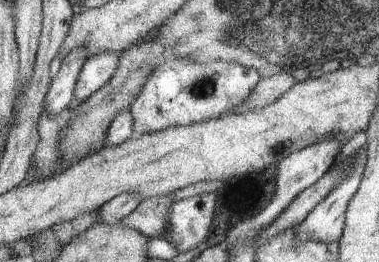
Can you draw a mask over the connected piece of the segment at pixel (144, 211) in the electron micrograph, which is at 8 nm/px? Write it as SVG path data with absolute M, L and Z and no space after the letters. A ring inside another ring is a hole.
M171 196L145 199L140 201L138 207L130 215L124 217L121 223L142 232L142 235L159 237L164 235L168 227L168 213L170 213L172 203L174 203L174 197Z

